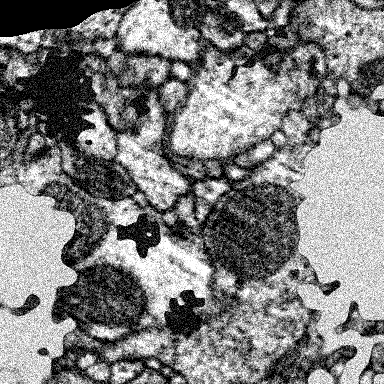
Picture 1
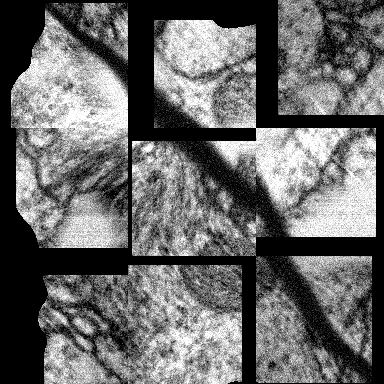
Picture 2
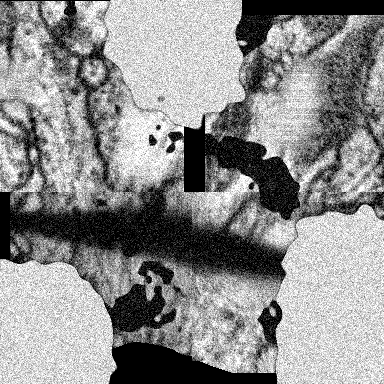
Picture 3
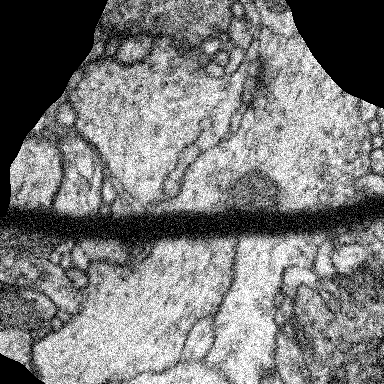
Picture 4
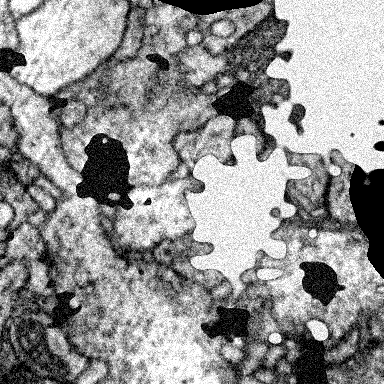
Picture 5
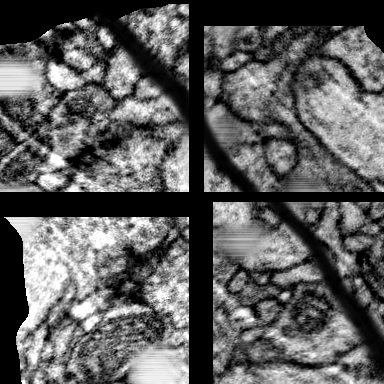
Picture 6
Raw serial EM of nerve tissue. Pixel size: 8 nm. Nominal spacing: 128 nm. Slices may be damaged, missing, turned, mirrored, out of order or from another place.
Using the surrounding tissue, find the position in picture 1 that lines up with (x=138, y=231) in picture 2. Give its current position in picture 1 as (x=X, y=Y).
(x=246, y=345)

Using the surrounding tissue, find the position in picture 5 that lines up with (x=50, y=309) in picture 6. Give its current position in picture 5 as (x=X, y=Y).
(x=212, y=375)

